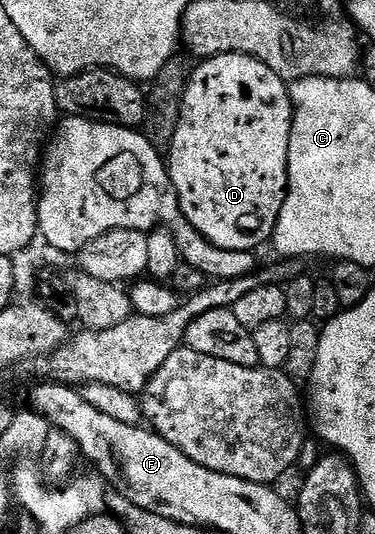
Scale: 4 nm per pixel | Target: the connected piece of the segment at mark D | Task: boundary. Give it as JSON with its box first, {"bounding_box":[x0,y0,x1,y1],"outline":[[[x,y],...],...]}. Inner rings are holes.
{"bounding_box":[166,53,293,252],"outline":[[[229,53],[218,55],[212,59],[202,60],[191,73],[191,80],[187,82],[187,92],[183,98],[181,117],[177,125],[177,133],[171,142],[171,150],[166,156],[167,170],[171,173],[171,180],[177,189],[179,207],[183,216],[215,247],[226,251],[249,251],[254,252],[263,242],[270,240],[275,233],[277,217],[281,213],[281,205],[287,196],[287,166],[289,165],[289,137],[291,136],[291,117],[293,108],[291,106],[291,93],[288,84],[283,82],[269,65],[257,61],[248,55]]]}

